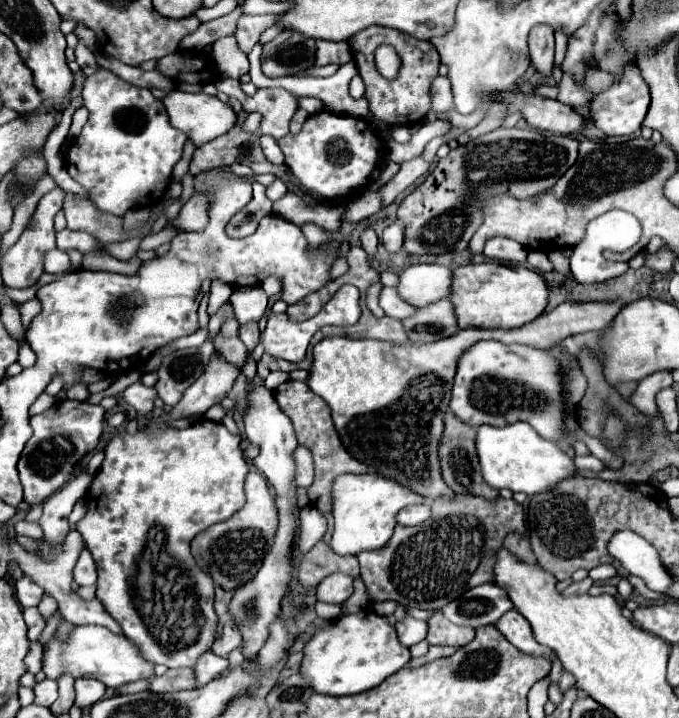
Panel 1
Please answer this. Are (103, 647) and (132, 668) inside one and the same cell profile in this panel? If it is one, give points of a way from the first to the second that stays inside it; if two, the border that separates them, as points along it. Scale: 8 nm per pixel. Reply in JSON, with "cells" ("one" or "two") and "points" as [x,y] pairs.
{"cells":"one","points":[[114,663]]}

